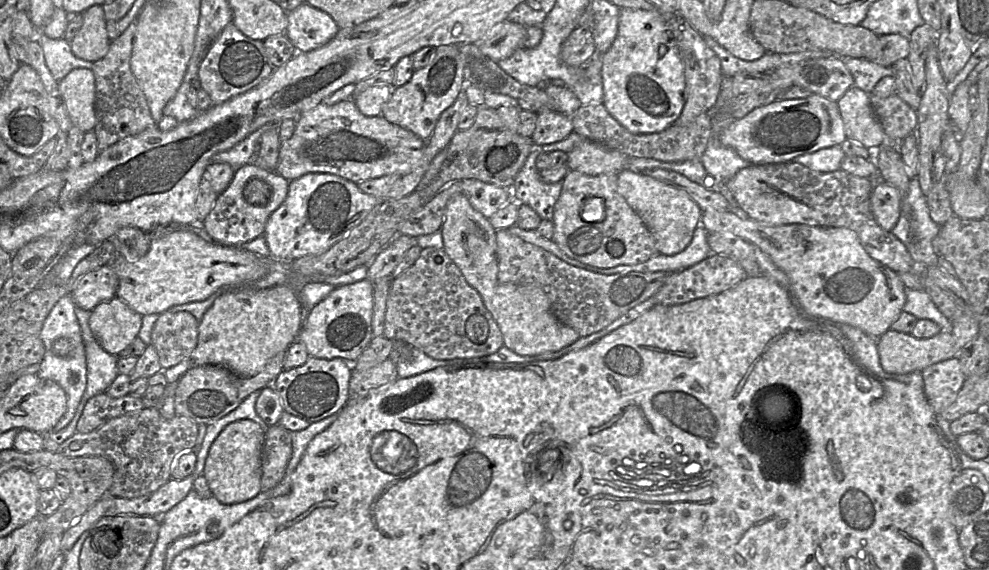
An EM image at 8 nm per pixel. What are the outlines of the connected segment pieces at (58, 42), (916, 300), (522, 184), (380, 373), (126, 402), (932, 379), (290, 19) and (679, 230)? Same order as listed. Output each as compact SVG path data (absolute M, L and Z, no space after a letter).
M36 30L35 39L41 44L46 64L57 81L62 80L75 68L93 67L93 63L74 55L70 42L64 38L52 39L42 30Z
M905 287L906 301L903 311L918 319L930 319L941 327L941 331L952 333L952 321L944 316L925 290L912 290Z
M572 132L567 138L549 145L534 145L525 160L523 167L518 172L511 188L512 200L519 205L530 206L544 220L553 220L554 206L558 200L562 181L545 183L541 180L536 159L541 153L561 150L566 153L571 151L584 137Z
M390 358L364 371L352 369L349 380L348 401L357 401L365 397L370 390L393 382L397 378L397 367Z
M107 393L98 394L88 400L76 426L76 432L89 433L110 420L140 412L146 406L144 398L126 395L113 398Z
M957 357L932 364L921 373L925 396L936 415L956 399L966 380Z
M305 2L287 13L285 34L297 52L308 52L325 45L338 30L329 14Z
M629 169L618 174L618 192L641 217L655 240L658 253L673 256L682 252L691 242L696 227L701 224L702 210L685 192Z

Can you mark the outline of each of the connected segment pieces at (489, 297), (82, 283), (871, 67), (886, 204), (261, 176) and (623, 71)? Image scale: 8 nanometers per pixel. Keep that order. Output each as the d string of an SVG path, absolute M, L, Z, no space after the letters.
M462 192L448 201L440 231L446 254L481 296L502 332L504 346L518 355L535 356L559 351L580 338L578 332L555 316L550 300L541 287L498 281L496 230L488 218L472 207Z
M110 264L103 265L81 277L70 295L76 306L92 311L98 304L116 296L118 277Z
M843 58L844 64L854 78L854 87L871 94L880 79L894 75L890 67L881 66L866 58Z
M880 180L874 183L870 207L877 224L891 232L901 213L901 194L891 184Z
M253 163L235 169L229 186L217 196L213 208L202 222L203 228L217 243L241 247L263 236L269 216L284 202L289 181L281 175L263 170Z
M621 8L618 22L618 31L614 42L609 49L602 55L602 86L603 86L603 105L609 114L615 118L623 127L633 134L659 133L673 125L680 117L685 105L685 76L684 63L679 48L676 44L673 32L669 30L672 17L663 15L659 10L642 10Z

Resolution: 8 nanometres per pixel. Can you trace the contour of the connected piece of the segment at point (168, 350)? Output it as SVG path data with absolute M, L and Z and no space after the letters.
M165 311L159 315L152 330L151 344L157 351L163 370L177 365L184 359L190 359L198 342L198 326L199 321L187 311Z

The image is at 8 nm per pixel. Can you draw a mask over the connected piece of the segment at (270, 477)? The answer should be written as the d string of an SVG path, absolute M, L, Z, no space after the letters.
M280 424L270 426L262 448L261 491L268 491L282 481L291 455L290 431Z

